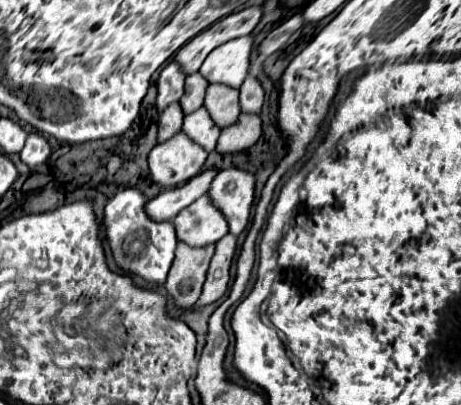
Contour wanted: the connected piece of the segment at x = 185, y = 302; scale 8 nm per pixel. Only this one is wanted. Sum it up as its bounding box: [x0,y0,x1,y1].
[165,243,213,309]

